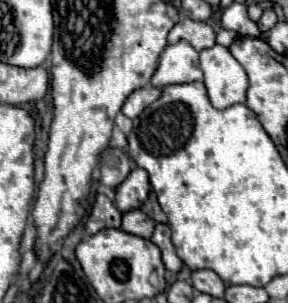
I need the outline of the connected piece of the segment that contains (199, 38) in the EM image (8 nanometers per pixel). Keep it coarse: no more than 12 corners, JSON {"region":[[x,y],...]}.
{"region":[[180,19],[168,43],[186,39],[196,51],[214,45],[208,23]]}

